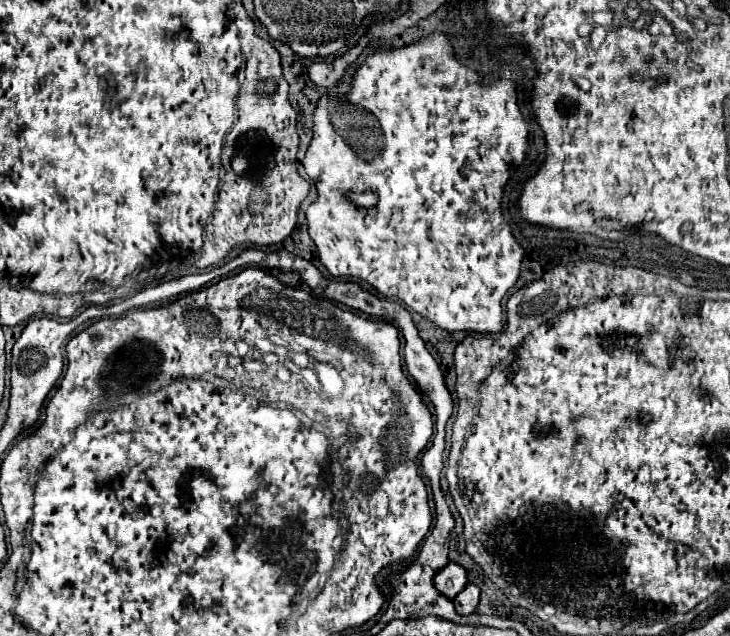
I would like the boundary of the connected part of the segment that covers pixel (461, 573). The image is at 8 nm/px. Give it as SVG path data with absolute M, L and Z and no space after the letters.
M449 561L439 573L435 573L435 589L439 589L439 593L443 593L449 599L453 599L465 585L467 571L453 561Z

